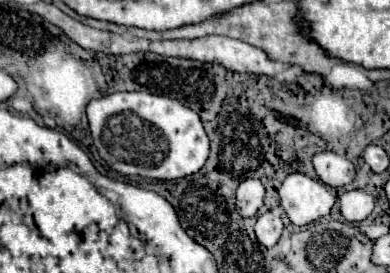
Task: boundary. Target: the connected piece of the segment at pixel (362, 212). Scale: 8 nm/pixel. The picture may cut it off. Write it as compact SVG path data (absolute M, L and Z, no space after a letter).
M350 190L340 196L340 212L348 222L362 222L374 210L374 198L362 190Z

